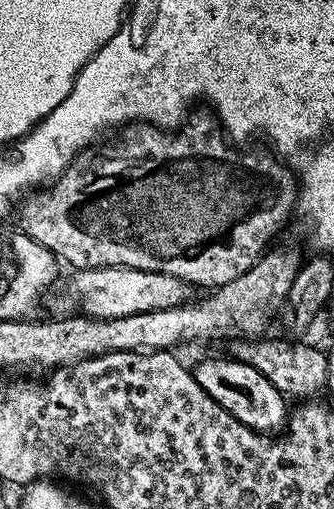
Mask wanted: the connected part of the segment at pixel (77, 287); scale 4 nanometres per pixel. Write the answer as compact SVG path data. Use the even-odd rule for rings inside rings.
M95 266L77 270L65 286L65 298L78 306L82 315L91 318L126 318L152 310L184 305L190 298L190 285L181 278L163 272L147 272L126 266Z

